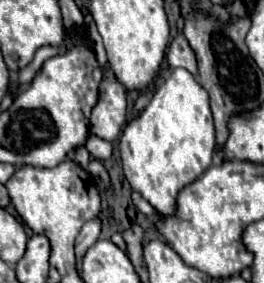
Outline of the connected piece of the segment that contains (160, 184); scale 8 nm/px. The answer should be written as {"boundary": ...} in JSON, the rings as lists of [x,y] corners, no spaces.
{"boundary":[[[186,68],[170,72],[150,104],[126,124],[120,136],[120,158],[126,180],[164,216],[174,212],[178,192],[200,178],[212,164],[214,148],[216,138],[208,92]]]}

